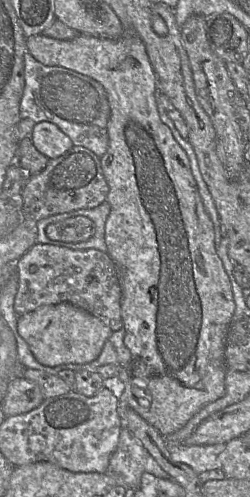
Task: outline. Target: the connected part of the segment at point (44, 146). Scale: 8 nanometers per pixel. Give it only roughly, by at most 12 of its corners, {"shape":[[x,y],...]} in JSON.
{"shape":[[35,124],[31,140],[48,159],[74,146],[58,126]]}

